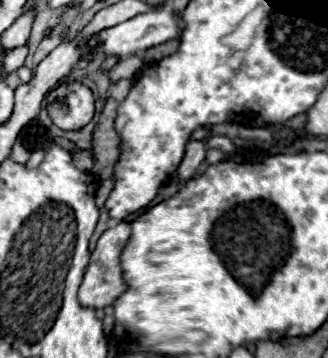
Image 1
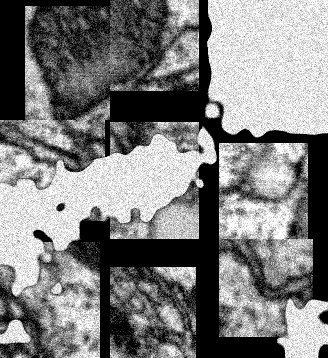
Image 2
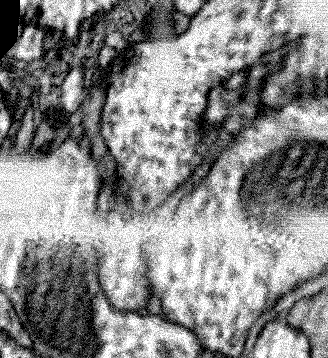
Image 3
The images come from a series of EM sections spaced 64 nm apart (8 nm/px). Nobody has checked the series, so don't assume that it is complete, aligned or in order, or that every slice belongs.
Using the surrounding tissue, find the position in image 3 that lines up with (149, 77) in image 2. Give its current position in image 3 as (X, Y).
(18, 336)

